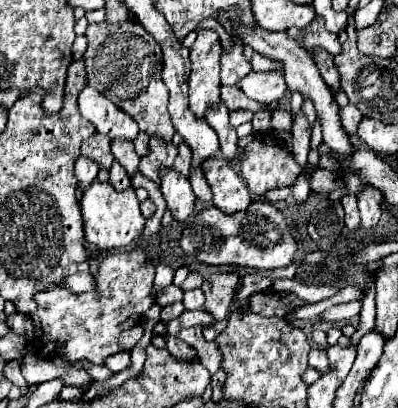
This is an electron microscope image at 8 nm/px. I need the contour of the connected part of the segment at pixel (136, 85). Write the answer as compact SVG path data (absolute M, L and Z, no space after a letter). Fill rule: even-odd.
M118 22L118 24L90 24L86 30L88 38L88 50L84 54L86 60L86 72L88 72L88 84L94 86L102 96L110 98L118 108L128 112L140 126L142 132L146 132L150 138L162 138L164 142L170 142L174 136L174 126L170 122L170 114L166 110L168 106L168 88L162 82L162 50L154 36L150 36L148 30L144 30L140 24L132 22Z

